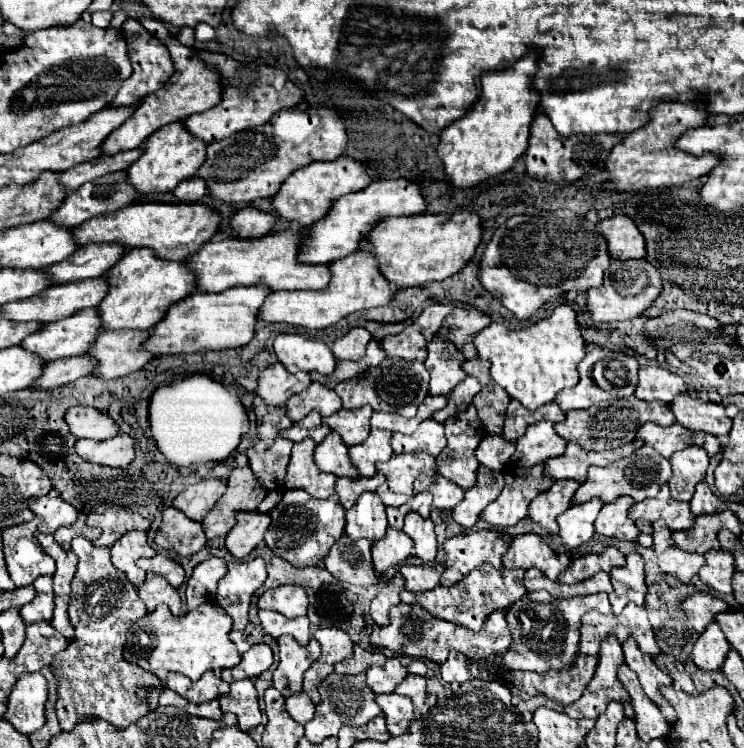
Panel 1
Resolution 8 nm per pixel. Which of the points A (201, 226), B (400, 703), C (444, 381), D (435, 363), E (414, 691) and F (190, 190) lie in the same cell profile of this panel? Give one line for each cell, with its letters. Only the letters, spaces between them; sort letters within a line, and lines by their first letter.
A
B
C D
E
F

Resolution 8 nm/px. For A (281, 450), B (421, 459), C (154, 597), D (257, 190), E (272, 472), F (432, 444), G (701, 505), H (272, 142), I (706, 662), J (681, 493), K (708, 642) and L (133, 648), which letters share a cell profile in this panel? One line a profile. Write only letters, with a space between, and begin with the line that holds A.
A E
B
C
D H
F
G
I K
J
L

